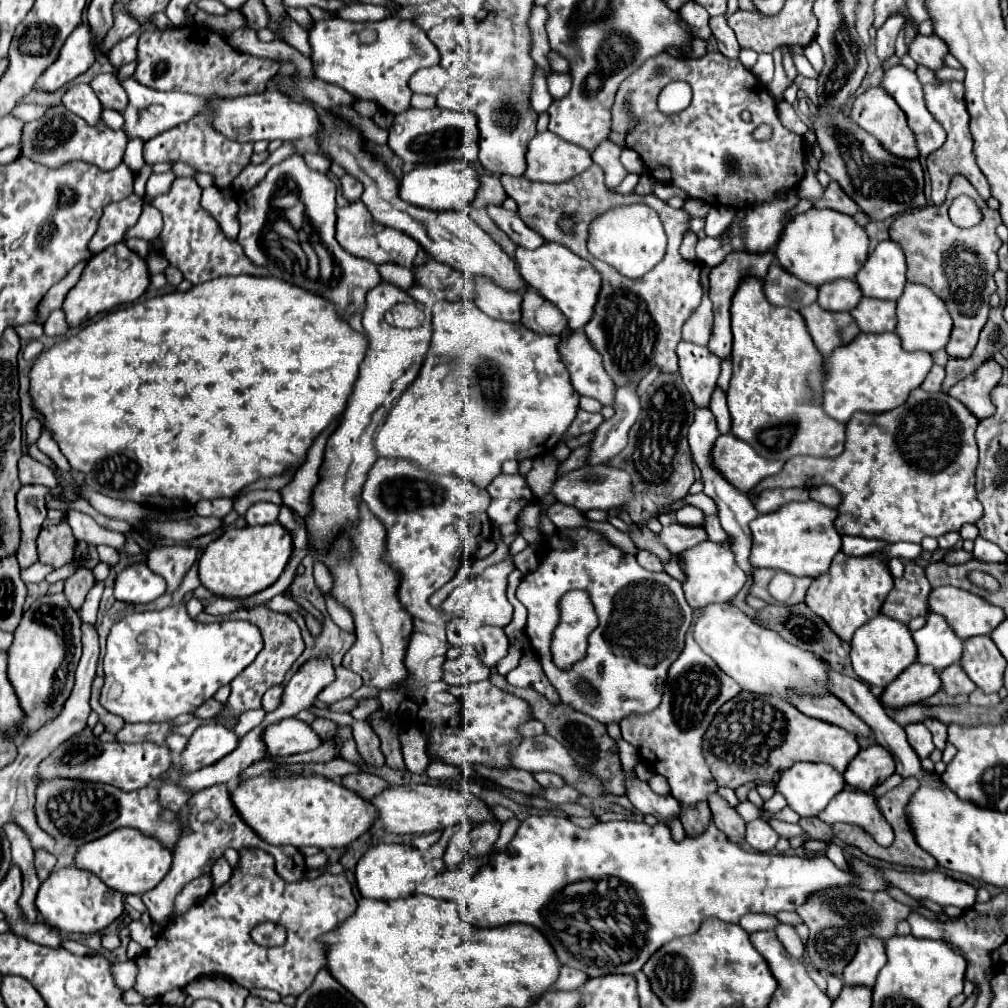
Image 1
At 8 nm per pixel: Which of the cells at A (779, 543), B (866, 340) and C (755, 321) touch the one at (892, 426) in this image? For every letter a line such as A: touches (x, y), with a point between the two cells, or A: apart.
A: touches (833, 523)
B: touches (885, 411)
C: touches (822, 457)

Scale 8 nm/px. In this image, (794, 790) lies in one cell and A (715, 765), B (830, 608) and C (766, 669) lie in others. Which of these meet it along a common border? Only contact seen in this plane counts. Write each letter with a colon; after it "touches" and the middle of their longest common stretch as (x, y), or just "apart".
A: touches (811, 762)
B: apart
C: apart

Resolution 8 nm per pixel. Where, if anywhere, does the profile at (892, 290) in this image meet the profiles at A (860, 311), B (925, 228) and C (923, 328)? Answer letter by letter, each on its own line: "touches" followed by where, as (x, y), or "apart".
A: touches (879, 298)
B: touches (904, 255)
C: touches (902, 291)

